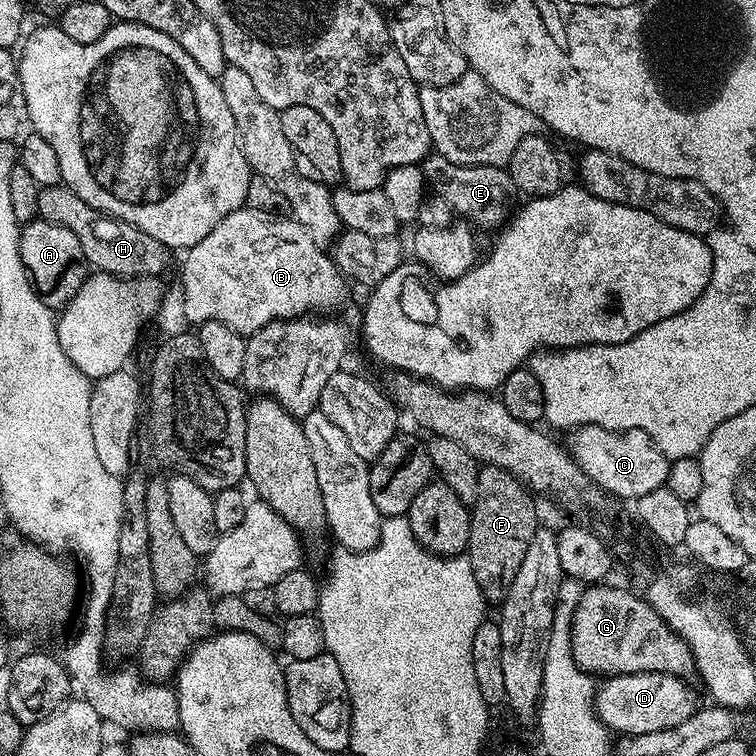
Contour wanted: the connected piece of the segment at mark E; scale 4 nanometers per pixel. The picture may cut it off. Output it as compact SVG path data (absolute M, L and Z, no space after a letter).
M429 154L422 161L425 185L435 195L446 198L450 202L453 213L461 221L480 228L499 229L509 219L508 195L513 195L512 179L504 168L494 166L466 166L455 164L445 158Z

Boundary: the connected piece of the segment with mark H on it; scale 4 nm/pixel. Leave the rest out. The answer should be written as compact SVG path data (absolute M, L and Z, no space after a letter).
M63 183L41 188L36 211L39 219L66 226L66 230L70 230L74 238L78 238L78 246L82 246L82 254L89 265L93 269L109 272L112 276L163 277L168 263L172 260L173 253L165 244L158 242L158 238L150 238L146 230L138 230L138 226L82 202L82 198L78 198L78 194L74 194L74 190L70 190Z

